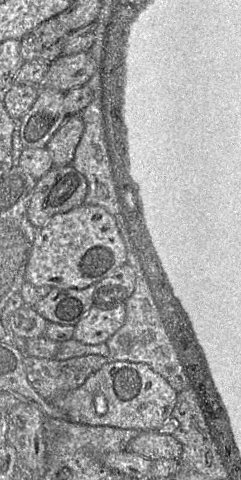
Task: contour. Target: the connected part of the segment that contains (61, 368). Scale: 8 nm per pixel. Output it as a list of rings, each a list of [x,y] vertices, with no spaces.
[[[25,355],[23,364],[31,386],[41,397],[51,401],[80,387],[108,361],[108,357],[101,355],[85,355],[67,360]]]

